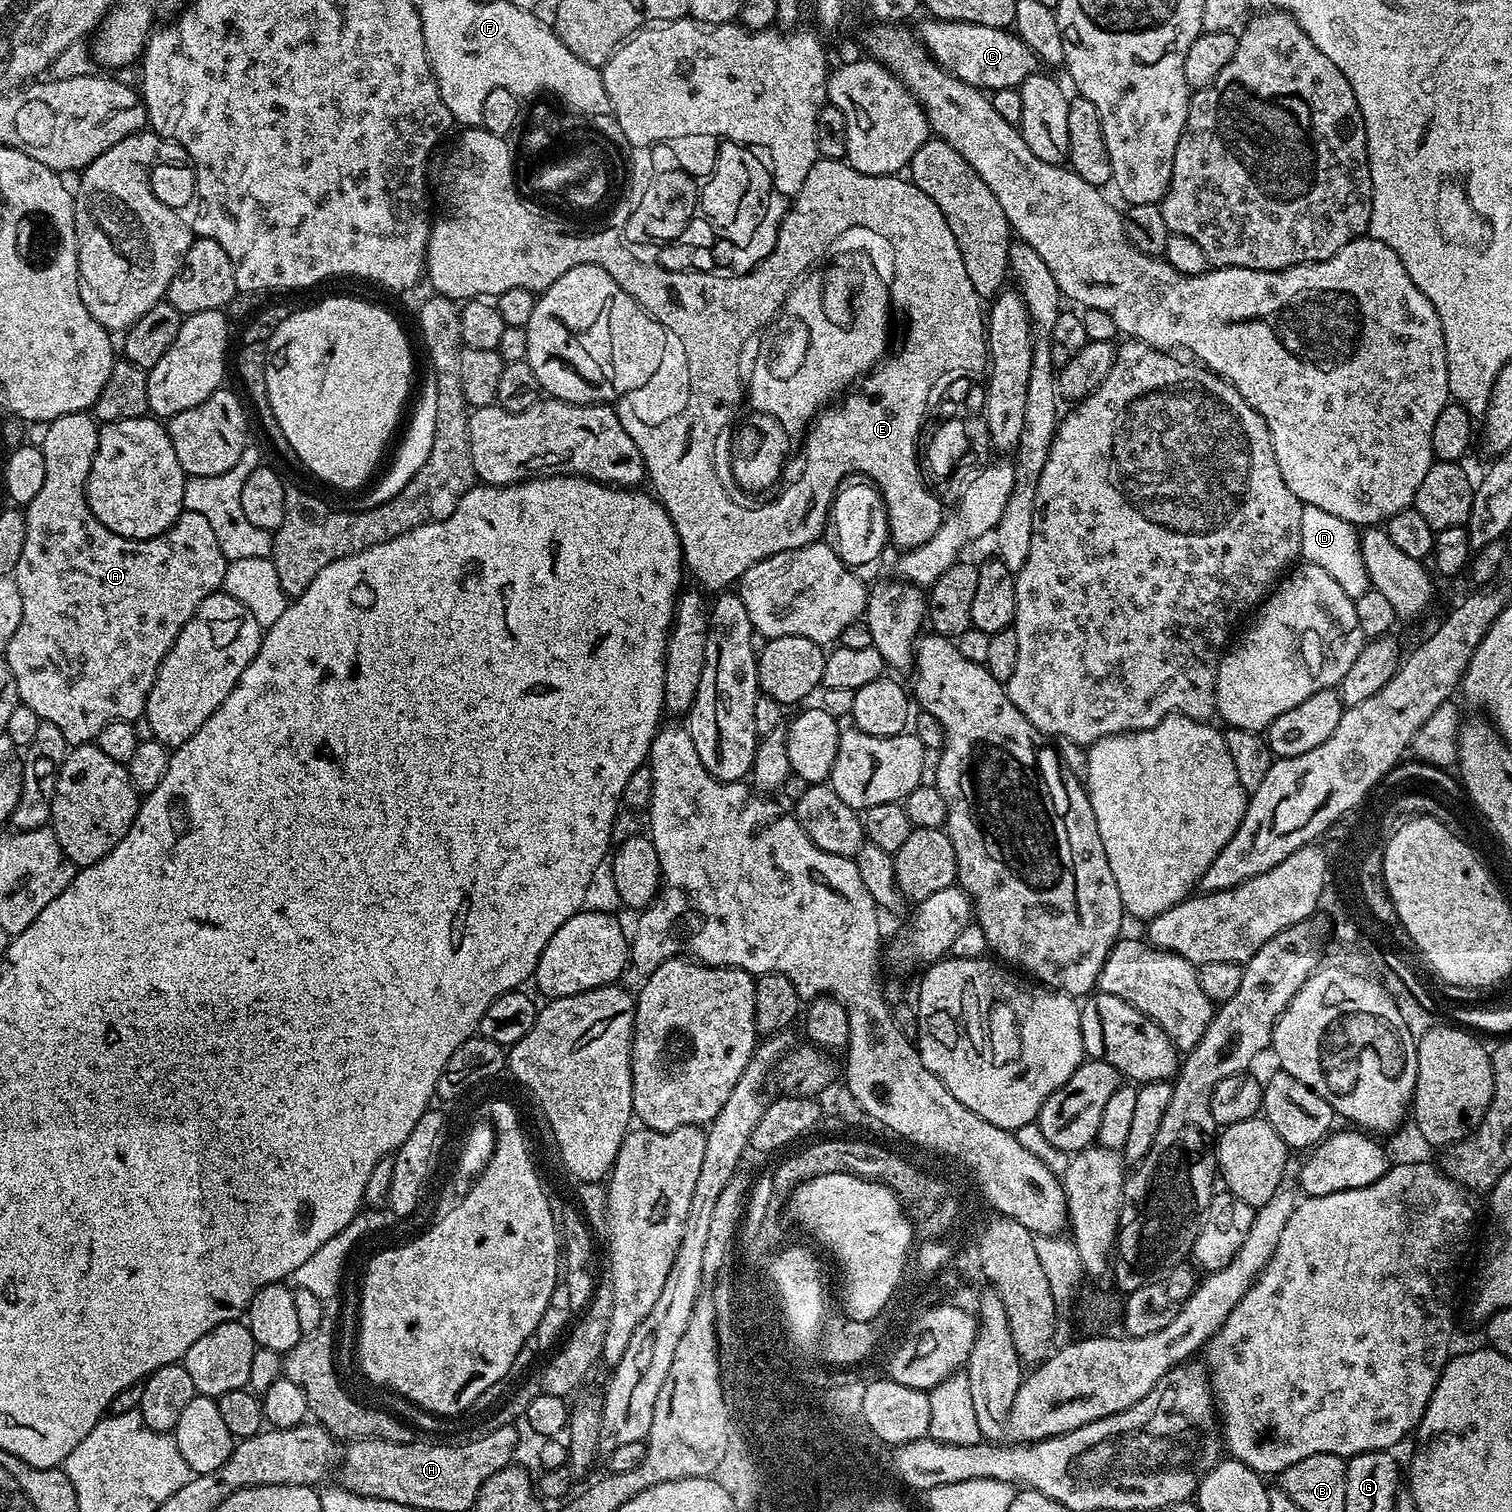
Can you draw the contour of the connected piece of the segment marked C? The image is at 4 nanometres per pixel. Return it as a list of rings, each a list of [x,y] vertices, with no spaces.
[[[928,18],[918,31],[918,39],[941,68],[981,90],[1019,88],[1023,80],[1038,70],[1034,50],[1030,50],[1030,46],[1026,46],[1026,42],[1022,42],[1015,31],[1007,28]]]

